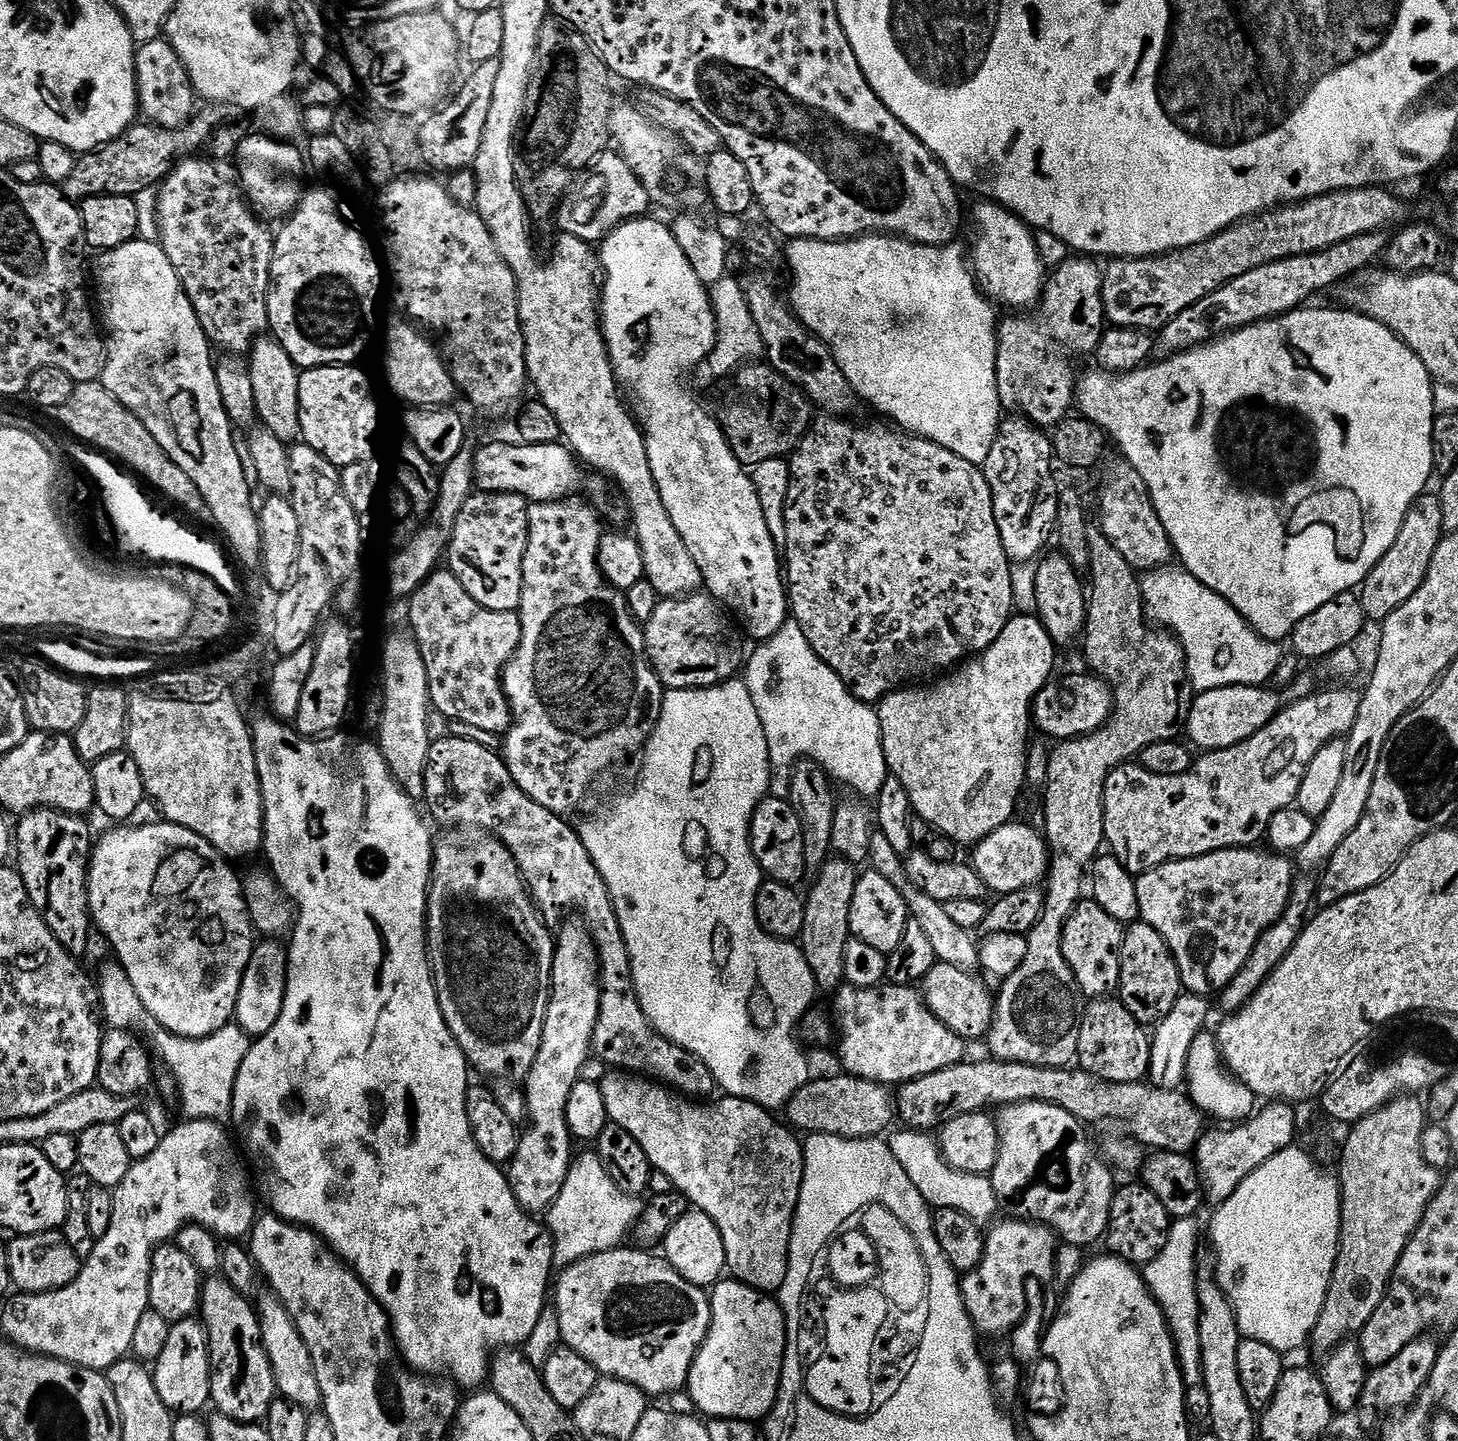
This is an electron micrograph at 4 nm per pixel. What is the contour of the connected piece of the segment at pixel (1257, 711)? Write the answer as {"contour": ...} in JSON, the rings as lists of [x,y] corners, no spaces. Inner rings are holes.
{"contour":[[[1226,685],[1224,688],[1196,692],[1188,708],[1188,721],[1184,720],[1182,724],[1188,731],[1187,739],[1197,749],[1200,747],[1200,750],[1229,748],[1248,740],[1255,732],[1265,728],[1276,717],[1276,713],[1283,709],[1284,701],[1272,689],[1267,685]]]}

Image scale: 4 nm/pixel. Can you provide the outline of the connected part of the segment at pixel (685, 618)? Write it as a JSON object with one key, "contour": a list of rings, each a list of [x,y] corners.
{"contour":[[[701,594],[664,598],[644,628],[648,658],[665,689],[709,688],[727,680],[736,668],[732,624],[720,613],[721,605]]]}

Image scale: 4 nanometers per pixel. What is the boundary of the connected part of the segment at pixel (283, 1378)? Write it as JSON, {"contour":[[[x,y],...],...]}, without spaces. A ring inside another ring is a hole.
{"contour":[[[267,1294],[260,1304],[260,1341],[262,1340],[268,1358],[269,1365],[275,1374],[275,1384],[277,1393],[288,1400],[288,1404],[295,1408],[300,1408],[305,1415],[310,1415],[319,1411],[323,1407],[321,1398],[321,1388],[318,1386],[317,1376],[313,1374],[312,1359],[309,1357],[309,1351],[306,1350],[305,1343],[297,1332],[296,1325],[292,1317],[284,1308],[278,1296]]]}

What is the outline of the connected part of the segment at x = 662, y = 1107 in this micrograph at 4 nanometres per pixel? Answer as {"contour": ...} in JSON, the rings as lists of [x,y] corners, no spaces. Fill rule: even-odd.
{"contour":[[[612,1074],[616,1076],[608,1076],[605,1078],[604,1081],[599,1081],[599,1088],[601,1090],[602,1098],[605,1100],[605,1114],[607,1116],[607,1119],[611,1121],[613,1125],[619,1131],[625,1132],[626,1134],[632,1136],[634,1142],[637,1143],[638,1146],[642,1148],[642,1150],[645,1152],[646,1158],[649,1160],[650,1164],[652,1165],[653,1169],[657,1173],[660,1172],[662,1175],[665,1176],[666,1179],[669,1180],[670,1183],[673,1184],[675,1191],[679,1193],[679,1195],[683,1196],[685,1201],[689,1205],[695,1206],[699,1211],[705,1212],[714,1223],[718,1226],[718,1230],[722,1234],[722,1242],[724,1243],[724,1249],[726,1250],[726,1268],[729,1273],[735,1279],[739,1280],[740,1282],[744,1283],[748,1287],[752,1287],[756,1289],[757,1292],[765,1293],[765,1294],[776,1294],[779,1293],[780,1287],[782,1286],[782,1282],[786,1278],[786,1270],[788,1269],[788,1251],[790,1250],[790,1234],[792,1233],[792,1220],[794,1217],[796,1217],[796,1207],[798,1206],[798,1194],[800,1193],[800,1179],[802,1178],[802,1174],[804,1173],[804,1154],[802,1151],[802,1144],[801,1141],[798,1139],[795,1140],[794,1137],[791,1136],[790,1133],[787,1132],[789,1129],[785,1127],[783,1123],[782,1125],[779,1124],[778,1121],[775,1120],[773,1113],[769,1111],[769,1109],[763,1108],[760,1104],[749,1104],[747,1102],[743,1101],[733,1101],[732,1105],[729,1106],[729,1108],[707,1108],[704,1104],[696,1104],[700,1102],[693,1102],[691,1099],[688,1098],[681,1098],[675,1091],[669,1090],[667,1087],[661,1086],[659,1083],[653,1082],[647,1078],[637,1078],[635,1075],[632,1074]]]}

